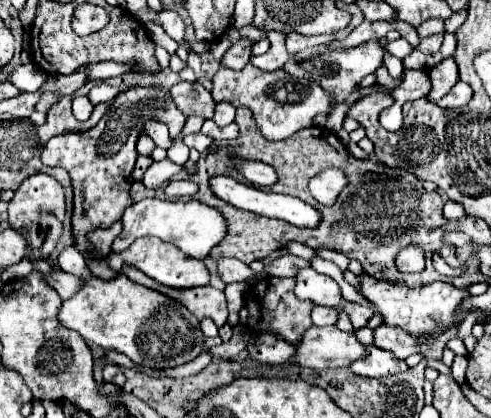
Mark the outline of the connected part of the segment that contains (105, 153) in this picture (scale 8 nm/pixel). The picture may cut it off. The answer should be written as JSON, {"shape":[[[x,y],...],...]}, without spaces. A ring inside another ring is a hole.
{"shape":[[[131,88],[119,94],[113,102],[109,112],[101,118],[101,122],[91,128],[89,132],[61,134],[53,136],[43,152],[41,162],[47,166],[61,166],[69,172],[71,184],[73,184],[73,216],[71,216],[71,228],[73,228],[73,246],[83,254],[89,270],[107,280],[113,278],[115,272],[109,272],[109,262],[103,256],[95,256],[91,250],[91,242],[87,238],[89,232],[97,228],[109,228],[117,220],[121,220],[123,210],[133,204],[129,190],[133,184],[131,172],[137,160],[135,142],[139,134],[143,132],[143,122],[147,118],[155,118],[163,124],[167,124],[171,138],[181,132],[185,124],[185,116],[177,106],[171,102],[167,92],[163,88]]]}

